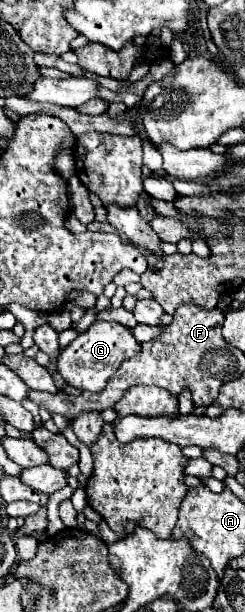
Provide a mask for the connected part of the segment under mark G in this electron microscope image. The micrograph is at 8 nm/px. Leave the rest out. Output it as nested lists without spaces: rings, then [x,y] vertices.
[[[94,322],[84,334],[78,334],[78,338],[68,344],[60,356],[58,356],[58,374],[74,388],[100,392],[108,378],[118,370],[118,364],[124,360],[140,354],[140,342],[134,338],[132,330],[128,326],[122,326],[118,322]]]

